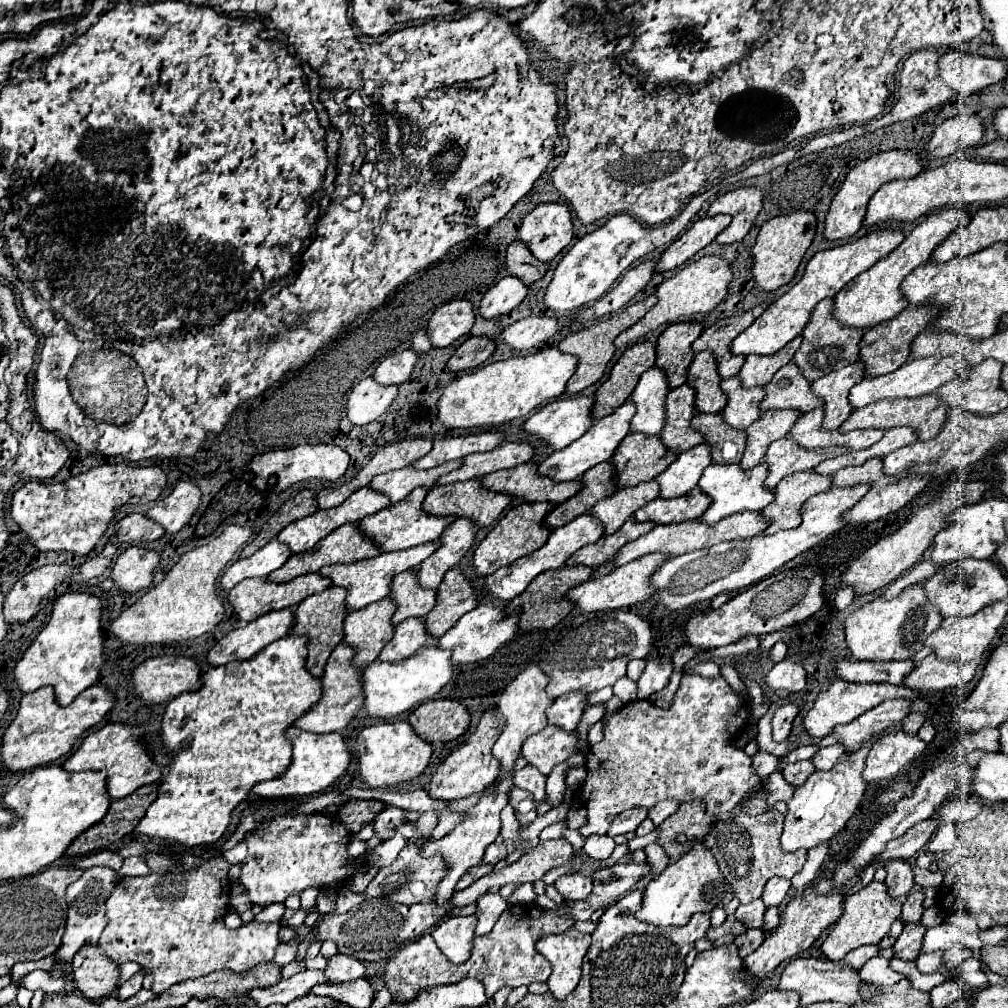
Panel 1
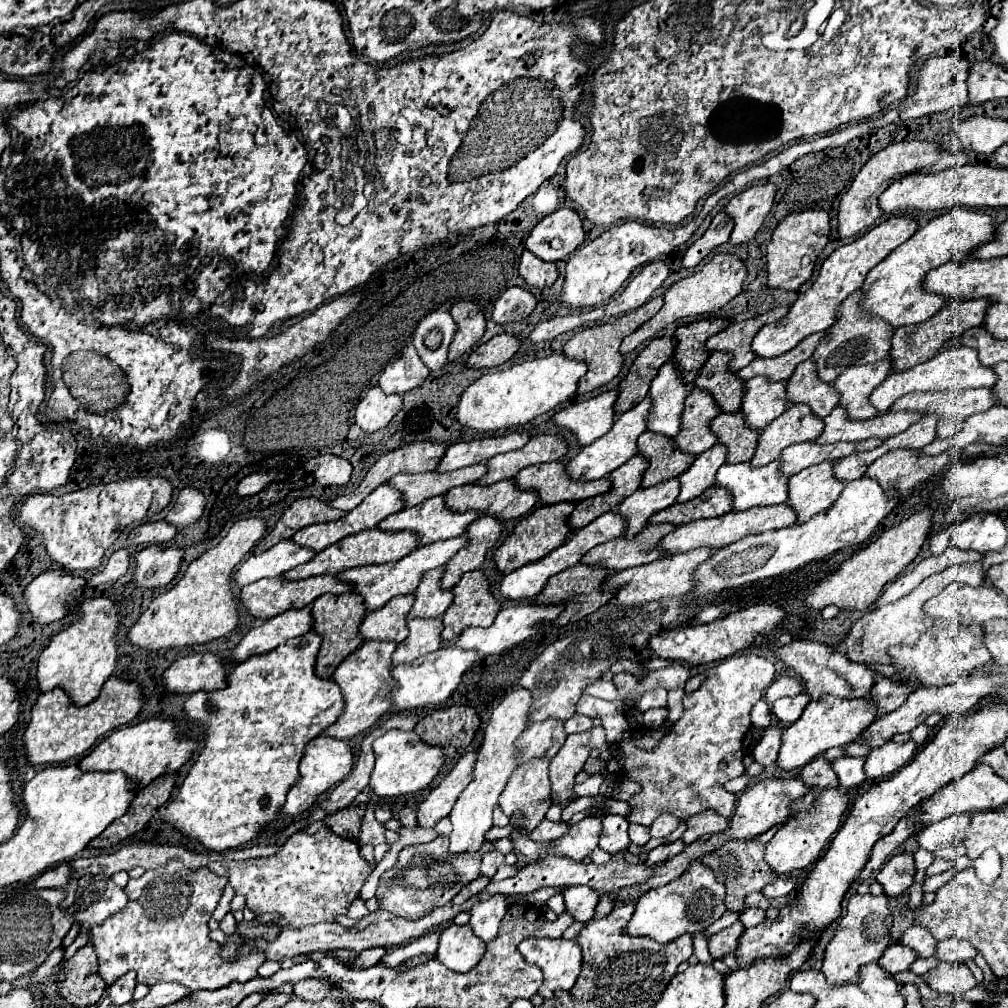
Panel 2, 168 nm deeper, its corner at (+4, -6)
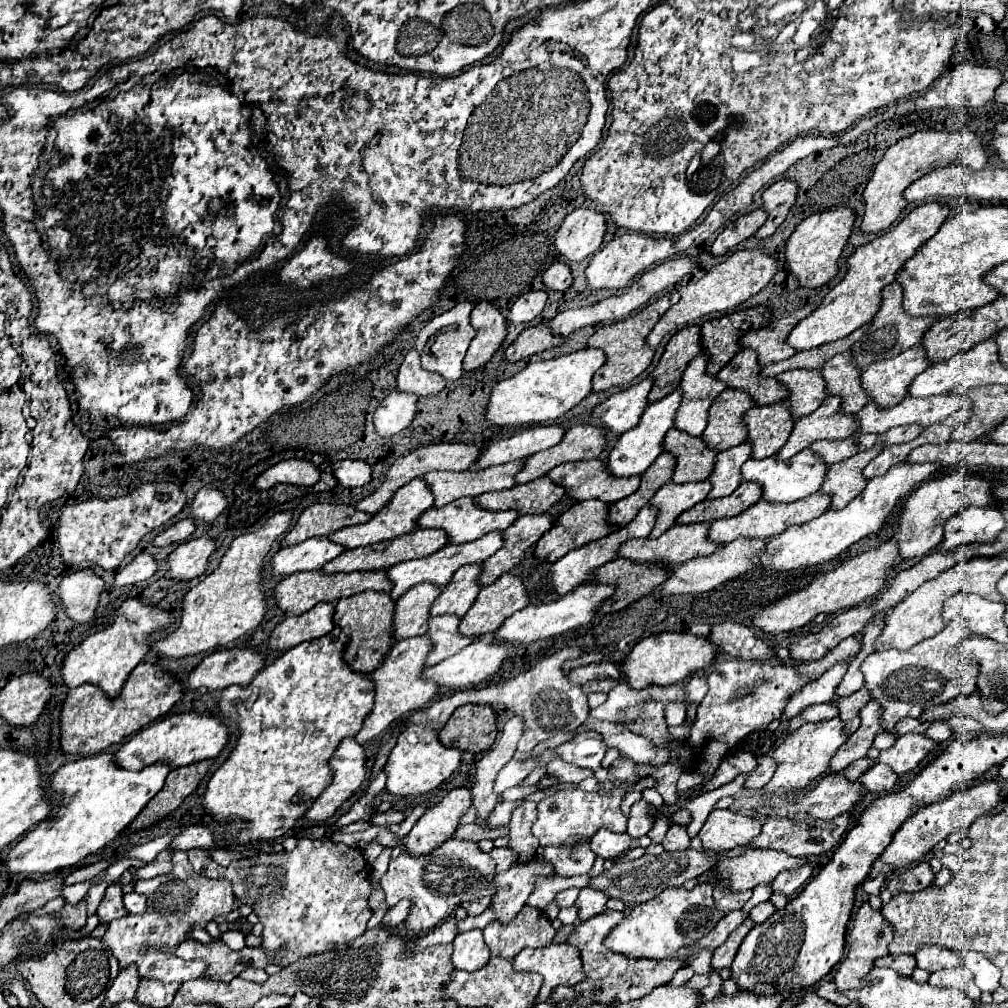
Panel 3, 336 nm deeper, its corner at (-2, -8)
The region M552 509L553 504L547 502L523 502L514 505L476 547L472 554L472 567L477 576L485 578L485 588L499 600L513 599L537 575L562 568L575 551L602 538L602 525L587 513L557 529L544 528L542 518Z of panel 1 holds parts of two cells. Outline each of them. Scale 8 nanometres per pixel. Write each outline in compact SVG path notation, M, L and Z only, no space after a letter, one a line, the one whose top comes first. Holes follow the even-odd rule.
M523 502L520 505L514 505L510 510L503 514L504 517L498 521L498 524L480 541L472 554L472 567L477 576L486 578L506 567L521 557L529 555L533 551L537 551L546 543L551 530L544 528L542 518L549 510L553 509L553 504L547 502Z
M583 513L574 518L573 521L566 523L566 525L551 530L546 543L544 543L544 545L542 545L537 551L533 551L529 555L514 561L514 563L511 563L506 567L501 567L500 570L486 576L485 588L487 588L487 590L499 600L507 601L513 599L513 597L522 593L537 575L540 575L540 573L543 573L544 571L562 568L575 551L580 550L584 545L596 543L596 541L602 538L602 536L602 525L597 519L595 519L595 517Z

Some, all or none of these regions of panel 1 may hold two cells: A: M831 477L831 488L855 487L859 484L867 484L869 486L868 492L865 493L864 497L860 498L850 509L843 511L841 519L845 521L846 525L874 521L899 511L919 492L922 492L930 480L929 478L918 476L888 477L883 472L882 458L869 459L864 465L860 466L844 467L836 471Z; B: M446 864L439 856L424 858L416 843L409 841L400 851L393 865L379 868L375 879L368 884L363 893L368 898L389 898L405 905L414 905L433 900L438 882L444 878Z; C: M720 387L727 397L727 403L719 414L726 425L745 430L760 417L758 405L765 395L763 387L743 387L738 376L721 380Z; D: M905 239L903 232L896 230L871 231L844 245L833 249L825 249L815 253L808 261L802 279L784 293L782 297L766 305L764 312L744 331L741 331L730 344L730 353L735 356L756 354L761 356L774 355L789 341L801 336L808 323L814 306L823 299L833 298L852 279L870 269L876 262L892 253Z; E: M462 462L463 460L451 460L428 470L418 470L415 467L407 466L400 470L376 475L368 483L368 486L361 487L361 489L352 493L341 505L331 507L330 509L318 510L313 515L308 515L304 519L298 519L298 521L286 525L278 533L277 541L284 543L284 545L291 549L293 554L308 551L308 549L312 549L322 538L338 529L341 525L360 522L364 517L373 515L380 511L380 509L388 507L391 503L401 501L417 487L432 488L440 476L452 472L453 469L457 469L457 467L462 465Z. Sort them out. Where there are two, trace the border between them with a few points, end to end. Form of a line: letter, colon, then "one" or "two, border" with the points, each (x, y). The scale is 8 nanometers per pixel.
A: one
B: one
C: one
D: one
E: two, border (366, 486), (381, 492), (391, 502)

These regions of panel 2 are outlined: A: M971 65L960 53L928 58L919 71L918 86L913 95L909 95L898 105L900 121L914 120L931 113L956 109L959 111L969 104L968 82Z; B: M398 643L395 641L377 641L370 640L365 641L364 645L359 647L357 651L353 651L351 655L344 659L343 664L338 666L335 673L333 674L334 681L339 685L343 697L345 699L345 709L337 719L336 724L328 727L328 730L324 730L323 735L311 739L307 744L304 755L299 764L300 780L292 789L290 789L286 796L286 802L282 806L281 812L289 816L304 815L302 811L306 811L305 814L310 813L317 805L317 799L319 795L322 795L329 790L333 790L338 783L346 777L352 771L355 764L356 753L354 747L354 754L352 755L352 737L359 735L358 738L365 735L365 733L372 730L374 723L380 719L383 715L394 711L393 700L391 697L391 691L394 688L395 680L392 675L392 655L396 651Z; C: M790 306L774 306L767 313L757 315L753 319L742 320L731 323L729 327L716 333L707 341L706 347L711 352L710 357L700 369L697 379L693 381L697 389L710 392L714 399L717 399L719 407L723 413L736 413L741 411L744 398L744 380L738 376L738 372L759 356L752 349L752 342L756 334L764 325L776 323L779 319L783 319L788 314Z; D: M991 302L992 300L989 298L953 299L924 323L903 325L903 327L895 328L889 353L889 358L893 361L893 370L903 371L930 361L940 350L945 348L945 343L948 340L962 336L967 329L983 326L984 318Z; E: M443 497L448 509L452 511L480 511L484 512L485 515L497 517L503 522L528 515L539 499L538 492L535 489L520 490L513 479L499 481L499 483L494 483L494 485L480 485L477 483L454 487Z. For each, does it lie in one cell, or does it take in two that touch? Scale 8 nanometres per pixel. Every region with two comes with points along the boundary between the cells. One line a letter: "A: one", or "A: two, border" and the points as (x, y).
A: one
B: two, border (323, 734), (337, 738), (350, 741)
C: two, border (711, 352), (717, 349), (727, 351), (732, 356), (729, 361), (729, 367), (736, 373)
D: one
E: one

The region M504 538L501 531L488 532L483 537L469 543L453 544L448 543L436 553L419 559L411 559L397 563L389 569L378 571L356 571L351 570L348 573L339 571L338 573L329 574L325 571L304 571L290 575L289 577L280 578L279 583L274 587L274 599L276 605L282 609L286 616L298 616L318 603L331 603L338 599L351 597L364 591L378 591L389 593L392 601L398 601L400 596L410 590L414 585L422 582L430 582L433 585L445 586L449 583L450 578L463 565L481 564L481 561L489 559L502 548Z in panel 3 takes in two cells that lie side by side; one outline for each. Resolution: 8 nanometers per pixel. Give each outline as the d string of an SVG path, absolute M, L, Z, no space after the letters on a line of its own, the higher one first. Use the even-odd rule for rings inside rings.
M493 531L486 533L483 537L479 537L477 540L470 541L469 543L448 543L441 549L438 549L436 553L428 555L428 557L397 563L396 565L389 567L389 569L385 569L386 580L390 581L390 584L393 585L389 592L389 596L392 601L398 601L403 593L406 593L411 587L419 585L422 582L430 582L433 585L445 586L449 583L450 578L454 576L454 573L457 572L459 568L463 567L463 565L473 563L481 564L481 561L489 559L498 551L498 549L501 549L503 543L504 538L501 531Z
M385 569L378 571L356 571L351 570L348 573L339 571L338 573L329 574L325 571L304 571L290 575L289 577L280 578L279 583L274 587L274 599L276 605L282 609L286 616L298 616L318 603L331 603L338 599L351 597L364 591L378 591L389 593L393 585L386 580Z

